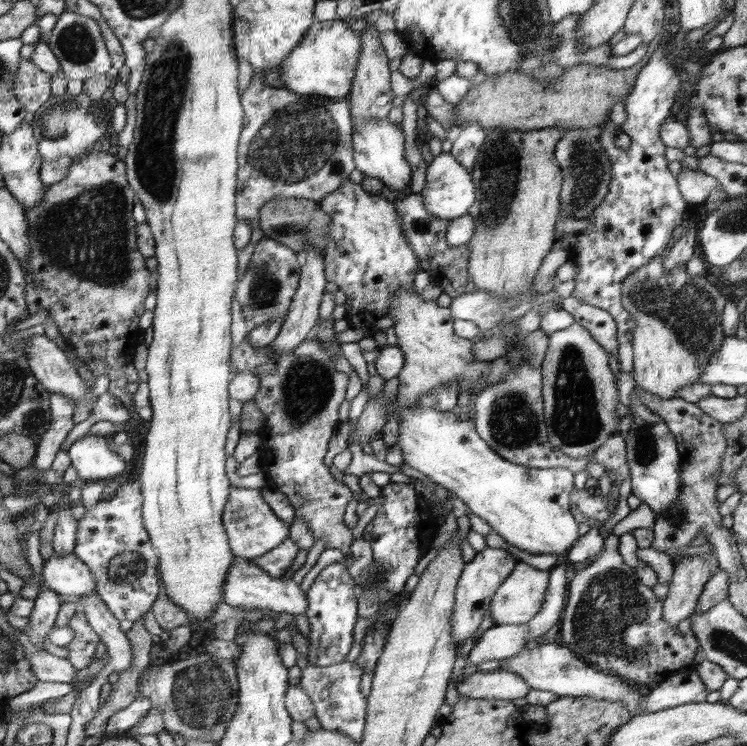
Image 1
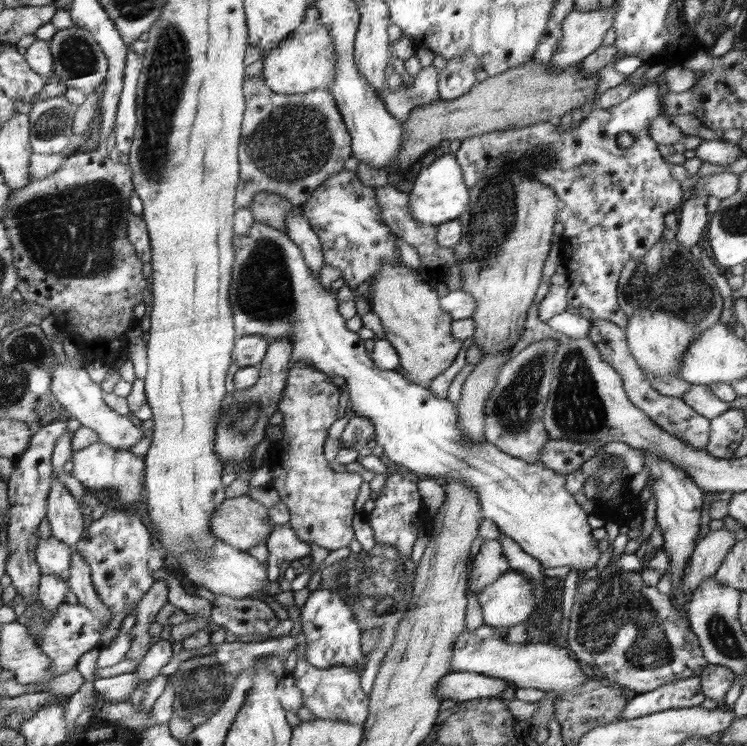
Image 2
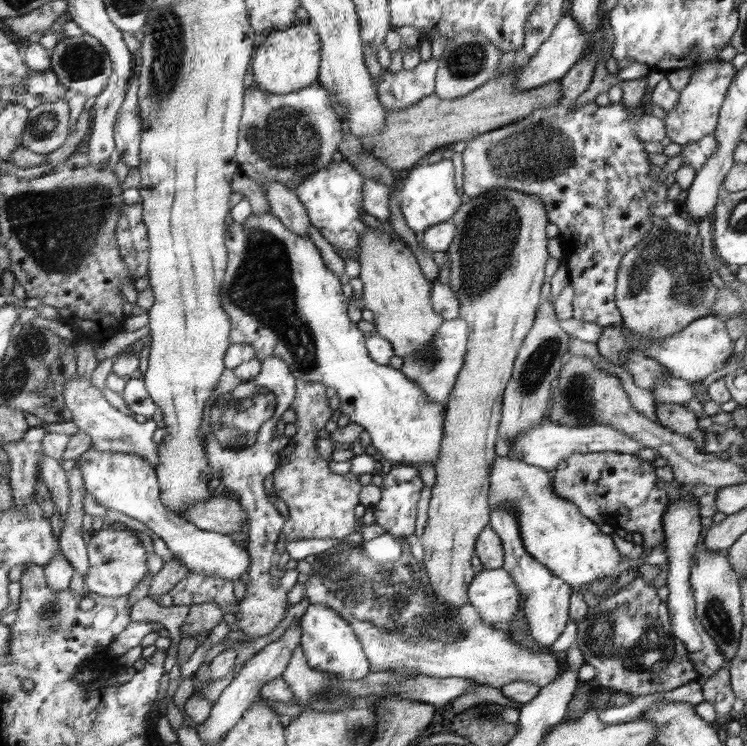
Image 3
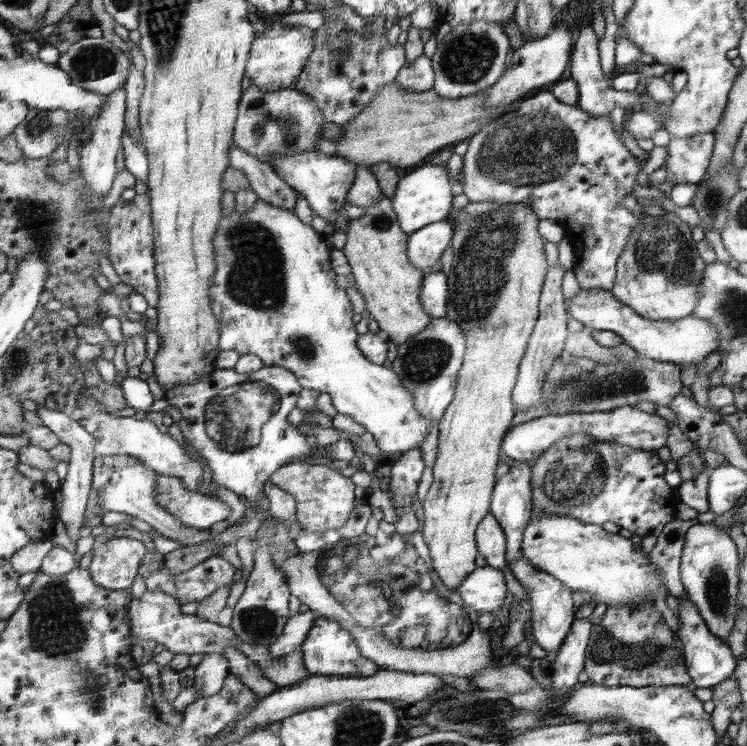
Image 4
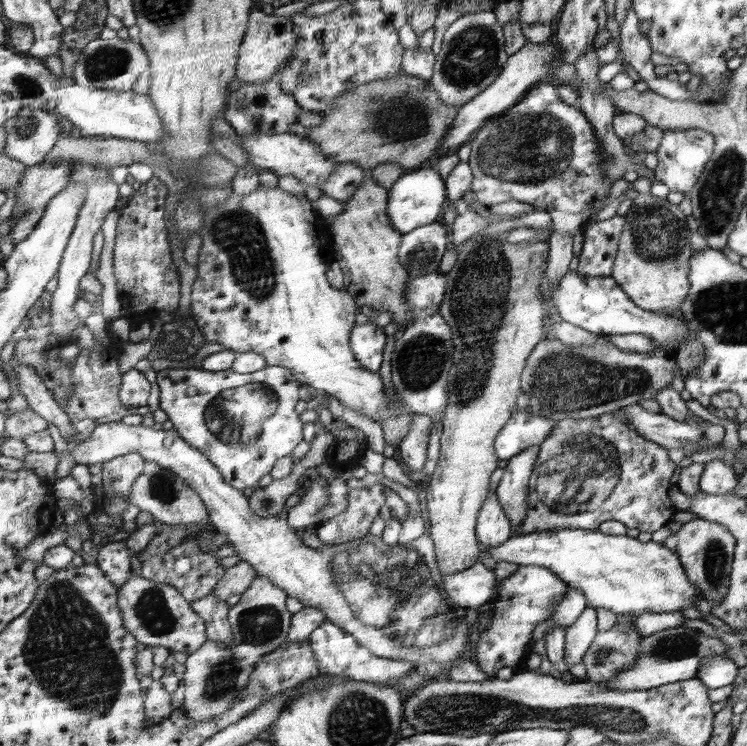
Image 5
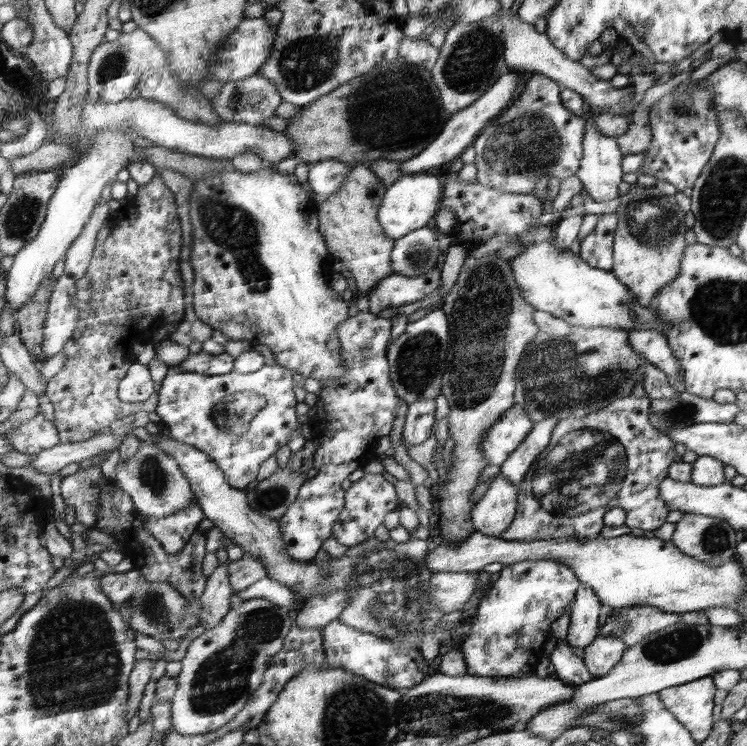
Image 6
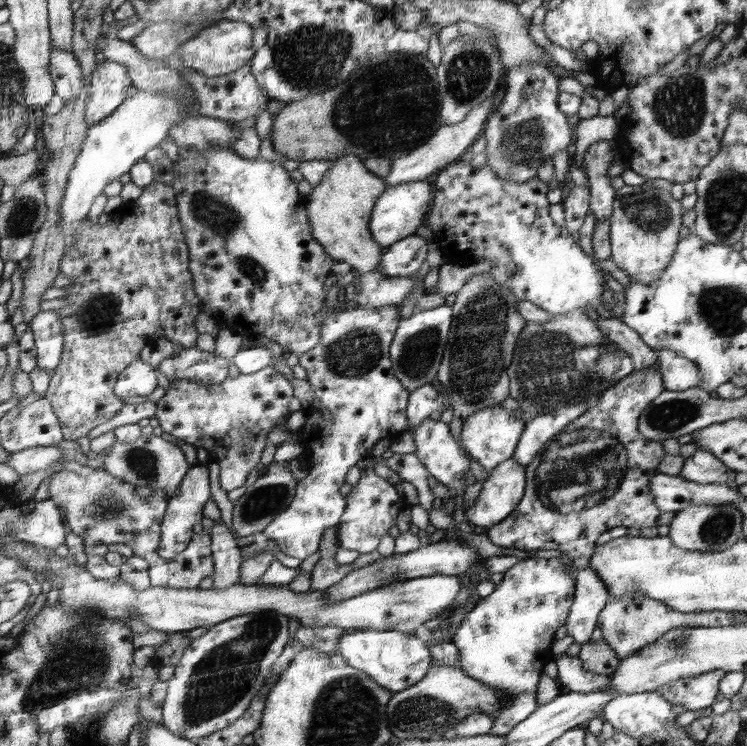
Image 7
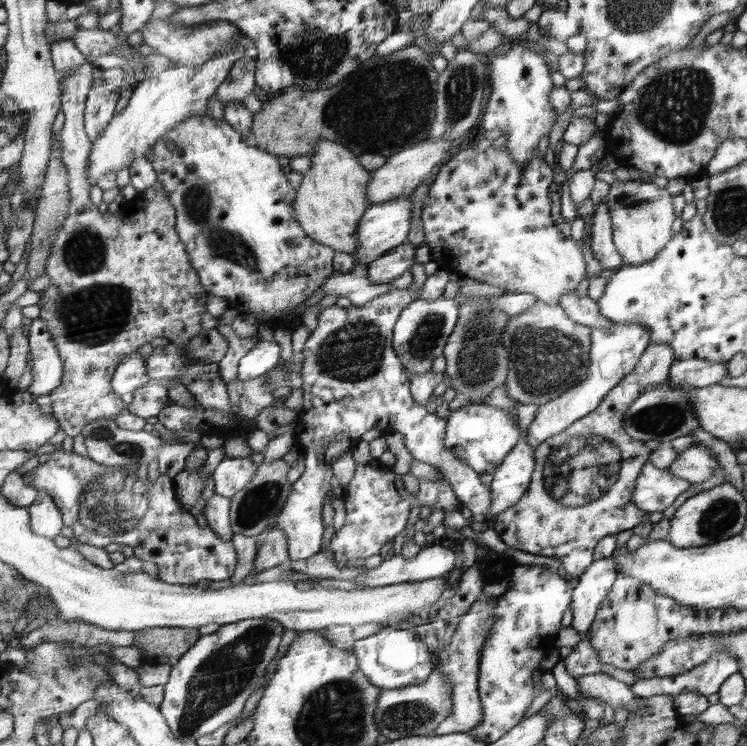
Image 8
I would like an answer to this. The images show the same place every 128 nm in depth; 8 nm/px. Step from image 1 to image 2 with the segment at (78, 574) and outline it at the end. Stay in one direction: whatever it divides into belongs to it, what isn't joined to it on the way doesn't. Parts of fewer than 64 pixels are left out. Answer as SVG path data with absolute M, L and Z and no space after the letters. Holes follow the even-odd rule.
M37 536L35 548L35 560L42 570L43 576L61 576L68 582L71 569L71 554L73 551L70 546L61 542L55 536L49 539Z

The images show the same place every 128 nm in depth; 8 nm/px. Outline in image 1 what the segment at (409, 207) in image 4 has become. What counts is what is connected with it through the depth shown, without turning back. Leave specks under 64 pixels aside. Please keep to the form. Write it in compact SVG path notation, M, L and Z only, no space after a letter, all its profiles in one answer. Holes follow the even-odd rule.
M441 153L426 169L426 185L422 189L424 206L428 206L430 214L436 218L457 219L469 213L478 202L478 189L475 186L471 170L455 160L451 153Z

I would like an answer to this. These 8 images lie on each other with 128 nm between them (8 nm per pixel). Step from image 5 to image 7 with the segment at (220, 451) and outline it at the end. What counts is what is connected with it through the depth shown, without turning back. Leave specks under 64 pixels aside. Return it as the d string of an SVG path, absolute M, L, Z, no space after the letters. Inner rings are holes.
M268 366L254 374L228 376L222 384L202 384L192 380L172 380L165 395L156 402L154 423L160 433L168 433L176 439L180 439L198 448L204 447L212 459L220 465L219 481L226 493L244 486L250 470L260 464L262 451L268 443L268 431L272 431L276 425L286 424L286 420L280 420L286 412L290 414L288 400L292 398L292 386L290 382L274 370L274 366Z

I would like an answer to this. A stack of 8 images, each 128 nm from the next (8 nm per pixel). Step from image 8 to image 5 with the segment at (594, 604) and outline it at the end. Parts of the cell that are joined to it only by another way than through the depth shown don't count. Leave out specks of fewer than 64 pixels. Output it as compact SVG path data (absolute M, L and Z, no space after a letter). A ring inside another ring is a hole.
M587 604L578 619L565 628L564 659L568 665L566 670L583 660L597 634L596 607Z

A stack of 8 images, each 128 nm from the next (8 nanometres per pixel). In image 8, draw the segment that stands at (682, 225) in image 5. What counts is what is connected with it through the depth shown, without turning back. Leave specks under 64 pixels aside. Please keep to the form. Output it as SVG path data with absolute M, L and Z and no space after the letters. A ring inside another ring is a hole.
M614 180L606 197L612 220L612 240L618 255L622 255L622 265L644 264L656 257L656 254L668 246L672 238L674 206L672 194L650 181Z

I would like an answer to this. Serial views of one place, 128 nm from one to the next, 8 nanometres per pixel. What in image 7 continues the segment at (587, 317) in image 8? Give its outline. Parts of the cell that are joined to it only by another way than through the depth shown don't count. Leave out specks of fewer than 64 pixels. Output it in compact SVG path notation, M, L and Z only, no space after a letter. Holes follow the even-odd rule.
M593 316L596 324L600 326L600 332L604 332L604 336L608 336L610 340L619 345L622 351L628 353L634 361L634 371L642 371L648 365L656 363L657 352L650 348L636 330L632 330L626 323L616 319L616 317L603 318Z

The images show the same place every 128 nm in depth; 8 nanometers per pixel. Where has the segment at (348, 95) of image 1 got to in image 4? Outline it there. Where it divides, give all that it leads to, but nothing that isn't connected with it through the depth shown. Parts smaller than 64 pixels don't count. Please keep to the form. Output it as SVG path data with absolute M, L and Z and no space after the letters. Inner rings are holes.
M275 21L264 32L256 34L247 67L247 76L253 86L264 89L265 92L292 88L303 69L306 68L311 53L315 51L313 32L307 27L286 26L280 21Z

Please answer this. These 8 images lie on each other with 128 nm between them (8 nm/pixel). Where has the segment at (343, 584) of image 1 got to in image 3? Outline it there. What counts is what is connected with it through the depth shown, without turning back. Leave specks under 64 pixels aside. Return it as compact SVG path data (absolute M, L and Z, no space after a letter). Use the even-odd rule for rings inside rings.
M310 604L306 612L300 617L299 624L302 630L300 646L303 648L307 663L312 668L320 672L336 674L344 680L360 680L371 671L371 661L366 660L366 653L362 650L359 638L356 637L351 625L334 608L324 606L324 604Z

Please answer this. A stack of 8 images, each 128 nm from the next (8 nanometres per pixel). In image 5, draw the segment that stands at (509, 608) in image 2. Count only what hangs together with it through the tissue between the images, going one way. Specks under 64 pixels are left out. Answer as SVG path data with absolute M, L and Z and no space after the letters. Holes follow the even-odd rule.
M476 562L463 572L443 576L444 592L451 607L479 608L486 604L496 588L494 572L481 562Z

